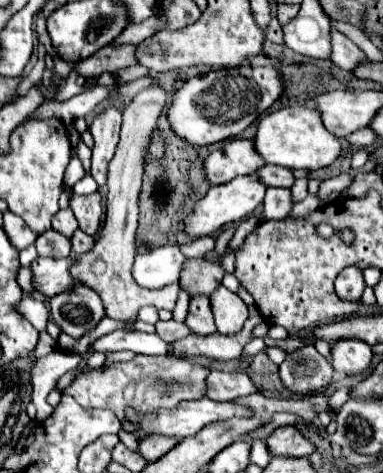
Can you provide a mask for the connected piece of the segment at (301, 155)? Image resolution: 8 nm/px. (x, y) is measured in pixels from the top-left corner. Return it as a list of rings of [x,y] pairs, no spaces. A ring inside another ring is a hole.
[[[302,105],[284,107],[264,115],[258,123],[254,149],[270,165],[278,165],[286,169],[308,169],[308,171],[328,167],[342,151],[340,139],[336,139],[332,133],[324,129],[318,111]]]

